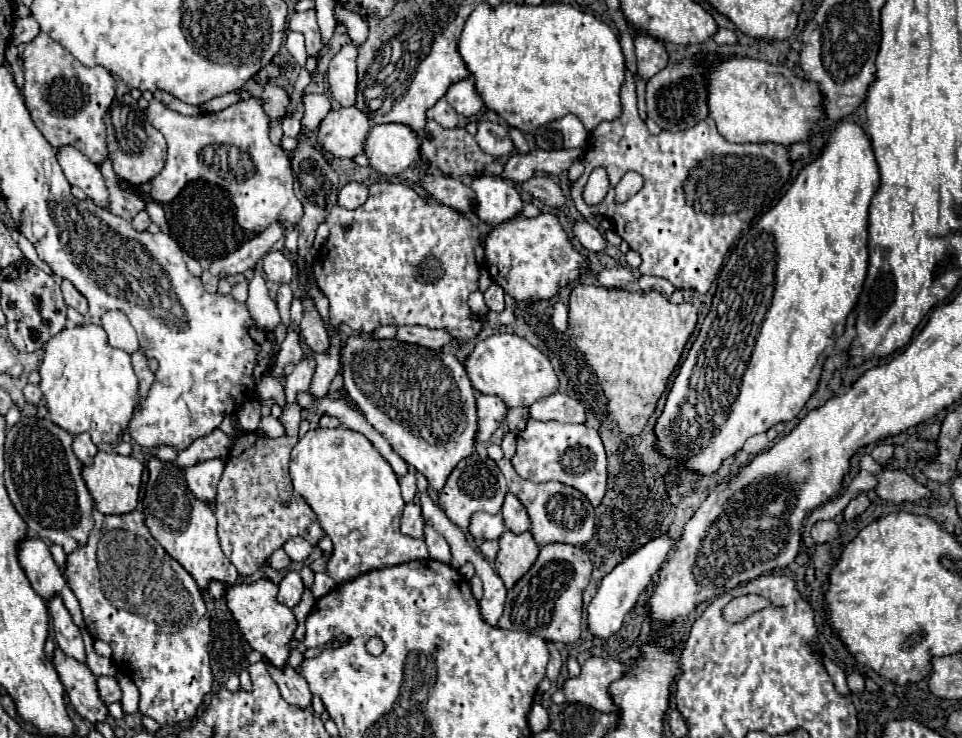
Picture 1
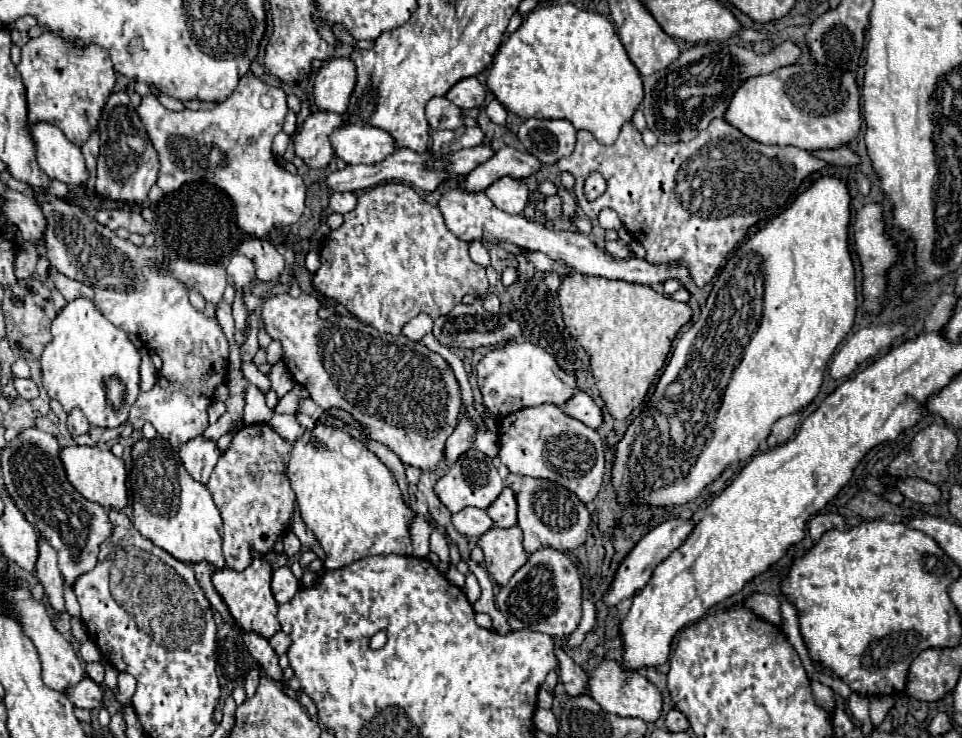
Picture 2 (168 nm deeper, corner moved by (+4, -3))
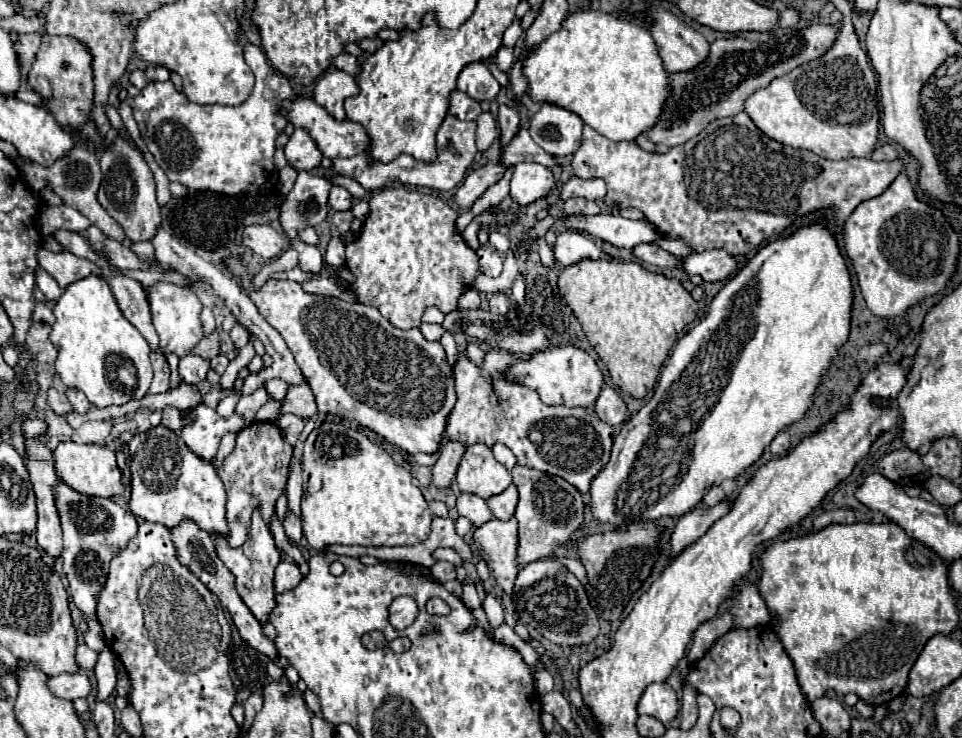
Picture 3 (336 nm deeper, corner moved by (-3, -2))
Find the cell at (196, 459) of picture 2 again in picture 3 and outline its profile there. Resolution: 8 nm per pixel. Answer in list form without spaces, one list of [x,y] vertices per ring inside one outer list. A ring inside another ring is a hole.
[[[197,404],[189,410],[181,410],[181,416],[189,414],[193,416],[193,422],[185,424],[179,430],[179,436],[203,460],[213,460],[219,448],[219,440],[227,432],[239,432],[243,428],[243,418],[239,414],[233,414],[231,418],[221,418],[207,404]]]

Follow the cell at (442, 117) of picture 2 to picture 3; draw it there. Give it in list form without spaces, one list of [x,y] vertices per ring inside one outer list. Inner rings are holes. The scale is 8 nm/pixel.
[[[455,90],[455,92],[451,94],[449,114],[461,116],[461,120],[477,120],[477,116],[481,114],[481,106],[479,106],[479,102],[473,100],[469,94]]]

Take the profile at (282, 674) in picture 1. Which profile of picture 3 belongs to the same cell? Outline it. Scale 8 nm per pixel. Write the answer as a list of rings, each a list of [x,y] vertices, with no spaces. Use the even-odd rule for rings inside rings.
[[[183,520],[179,526],[171,528],[171,538],[173,538],[173,544],[175,544],[175,550],[177,550],[177,558],[181,560],[181,564],[185,564],[185,568],[189,568],[219,600],[221,604],[231,612],[231,618],[241,634],[241,638],[245,642],[249,642],[255,650],[263,652],[265,656],[269,658],[275,658],[277,656],[277,650],[273,648],[273,642],[263,634],[261,630],[261,624],[257,622],[257,618],[249,612],[249,608],[245,606],[245,602],[239,598],[237,590],[235,590],[235,576],[229,572],[229,568],[219,560],[217,552],[215,552],[215,542],[213,542],[213,536],[205,530],[201,530],[193,520]]]

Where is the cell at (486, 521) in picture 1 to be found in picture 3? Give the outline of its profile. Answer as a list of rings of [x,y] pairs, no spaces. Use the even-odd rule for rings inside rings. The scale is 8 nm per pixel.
[[[461,492],[457,496],[457,512],[459,512],[459,516],[469,518],[473,526],[485,524],[485,520],[493,518],[493,514],[489,512],[489,506],[483,498],[479,498],[477,494],[467,494],[467,492]]]

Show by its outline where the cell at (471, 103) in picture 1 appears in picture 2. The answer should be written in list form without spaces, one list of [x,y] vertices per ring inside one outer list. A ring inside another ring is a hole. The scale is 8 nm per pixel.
[[[468,77],[458,81],[448,93],[446,99],[450,99],[456,107],[460,109],[472,109],[472,107],[480,107],[484,101],[484,91],[486,87],[476,79],[476,77]]]

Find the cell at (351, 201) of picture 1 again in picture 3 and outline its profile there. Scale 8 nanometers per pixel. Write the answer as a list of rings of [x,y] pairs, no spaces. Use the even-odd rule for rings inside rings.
[[[333,184],[329,192],[329,204],[333,210],[351,210],[351,194],[345,188]]]

